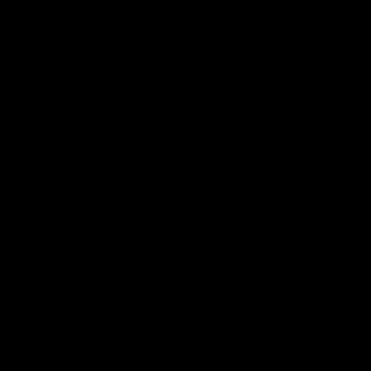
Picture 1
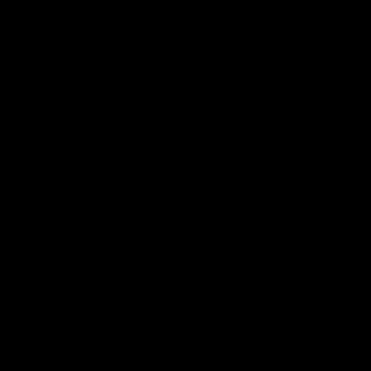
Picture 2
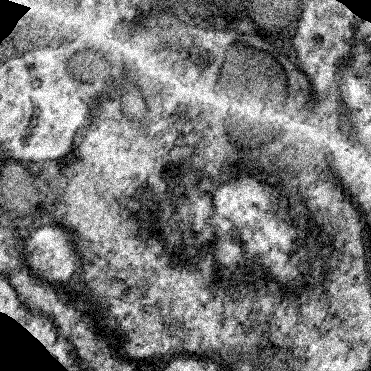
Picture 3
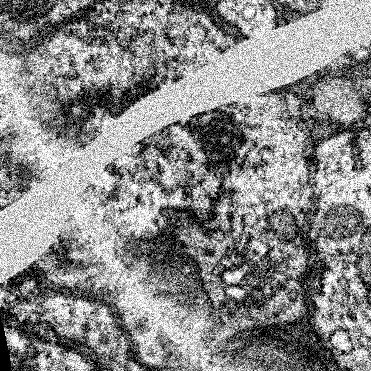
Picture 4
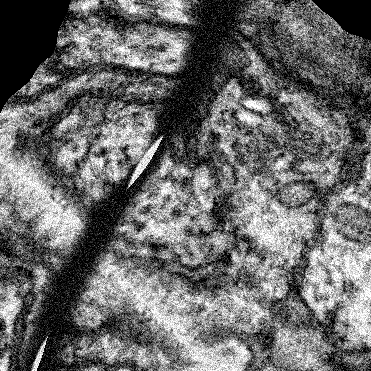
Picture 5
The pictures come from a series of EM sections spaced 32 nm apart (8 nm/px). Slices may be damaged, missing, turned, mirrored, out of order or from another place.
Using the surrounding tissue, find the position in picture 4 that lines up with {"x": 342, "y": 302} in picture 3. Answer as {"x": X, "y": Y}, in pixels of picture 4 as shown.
{"x": 0, "y": 169}

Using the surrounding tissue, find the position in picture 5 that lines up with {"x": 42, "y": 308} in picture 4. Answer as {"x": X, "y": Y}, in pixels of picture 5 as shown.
{"x": 96, "y": 45}

